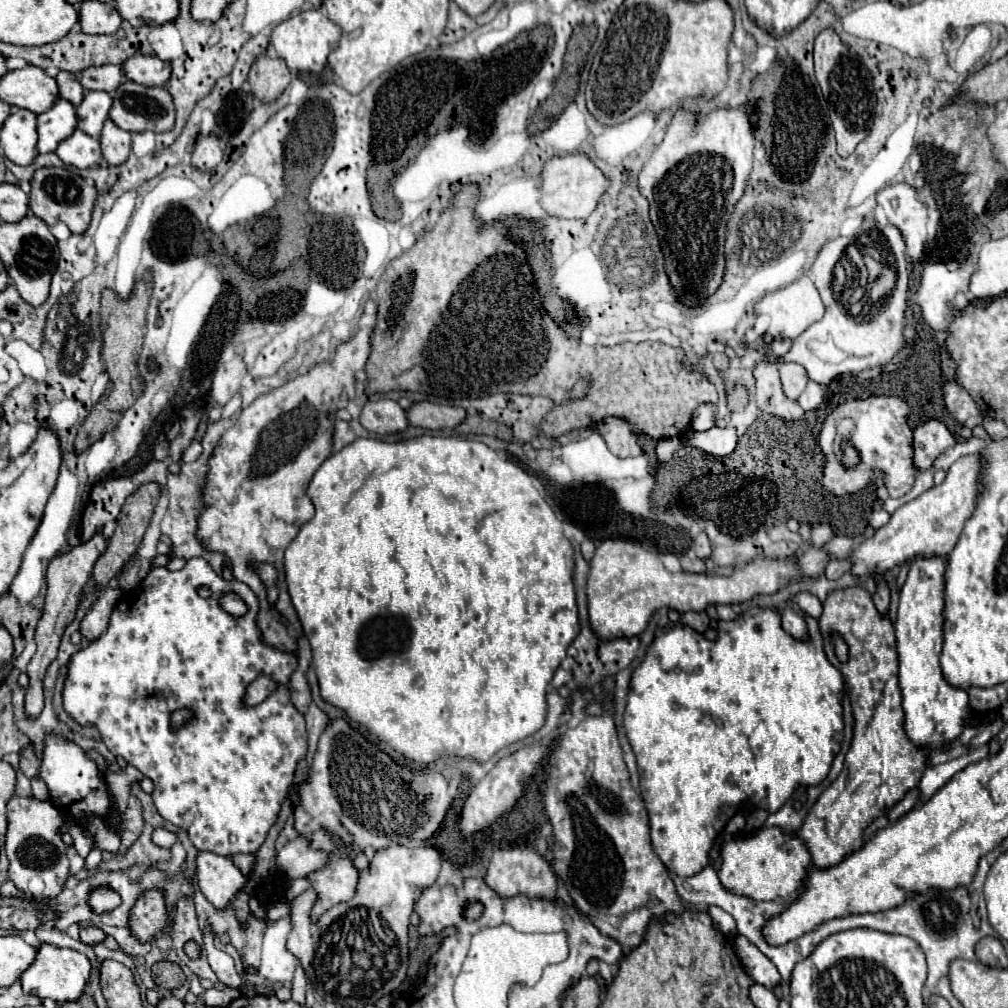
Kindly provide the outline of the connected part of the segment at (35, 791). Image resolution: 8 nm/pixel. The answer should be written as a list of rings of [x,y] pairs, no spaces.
[[[34,777],[31,780],[31,785],[32,795],[36,797],[36,799],[42,799],[42,801],[48,801],[48,799],[50,799],[50,791],[48,791],[48,787],[46,787],[46,783],[44,783],[42,779]]]

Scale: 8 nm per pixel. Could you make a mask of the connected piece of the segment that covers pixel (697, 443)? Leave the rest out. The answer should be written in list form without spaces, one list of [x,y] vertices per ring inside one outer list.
[[[712,427],[710,431],[694,431],[694,429],[688,429],[686,435],[682,437],[682,441],[690,447],[696,447],[696,449],[702,449],[704,453],[710,453],[710,455],[716,455],[718,453],[730,453],[736,445],[736,435],[734,435],[734,429],[732,427]]]

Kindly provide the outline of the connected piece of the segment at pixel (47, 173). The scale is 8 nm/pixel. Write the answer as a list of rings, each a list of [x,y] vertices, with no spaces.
[[[42,167],[34,171],[34,177],[30,181],[32,191],[30,191],[30,211],[46,221],[48,225],[54,223],[66,223],[72,233],[84,233],[90,223],[92,207],[96,201],[96,189],[88,185],[80,175],[66,167]]]

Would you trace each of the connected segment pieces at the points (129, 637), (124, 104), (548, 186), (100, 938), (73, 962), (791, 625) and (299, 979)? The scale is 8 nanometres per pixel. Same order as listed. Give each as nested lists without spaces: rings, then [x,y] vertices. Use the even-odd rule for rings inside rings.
[[[190,559],[180,571],[170,571],[166,567],[154,567],[146,575],[146,579],[140,583],[140,589],[136,593],[128,593],[128,595],[124,595],[118,601],[118,605],[112,611],[112,617],[110,617],[110,623],[108,623],[106,633],[100,635],[98,639],[94,639],[88,647],[80,649],[78,653],[74,653],[70,657],[68,675],[66,675],[66,683],[64,683],[64,689],[62,689],[62,705],[64,705],[64,711],[78,725],[82,725],[82,727],[94,725],[100,731],[104,745],[114,755],[124,757],[130,765],[134,765],[136,769],[140,769],[144,777],[148,777],[148,779],[154,781],[152,799],[154,799],[154,805],[156,805],[158,813],[166,821],[170,821],[170,823],[186,829],[188,835],[190,835],[190,841],[194,843],[196,849],[200,849],[200,851],[212,851],[212,853],[222,855],[222,857],[228,857],[228,859],[234,857],[234,855],[238,855],[238,853],[254,853],[264,843],[268,829],[272,827],[272,823],[278,817],[280,803],[288,795],[288,789],[290,789],[290,785],[294,781],[296,765],[306,755],[306,747],[308,747],[308,733],[306,733],[306,725],[304,725],[304,715],[290,701],[290,689],[288,689],[288,683],[290,683],[292,673],[296,671],[298,659],[296,659],[296,655],[288,655],[284,651],[272,649],[272,647],[268,647],[268,645],[264,645],[260,641],[260,635],[258,635],[258,629],[256,629],[256,613],[258,613],[258,599],[250,591],[250,587],[244,585],[244,583],[240,583],[240,581],[236,581],[236,579],[222,581],[222,577],[216,575],[212,571],[212,567],[204,559]],[[200,585],[208,585],[212,589],[212,597],[210,599],[202,599],[196,593],[196,587],[200,587]],[[224,593],[236,593],[240,599],[244,599],[246,605],[248,605],[246,615],[234,617],[234,615],[226,613],[222,609],[222,605],[220,605],[220,599],[222,599]],[[260,675],[272,677],[276,681],[276,691],[270,693],[270,697],[266,697],[258,707],[240,707],[246,687],[256,677],[260,677]],[[182,707],[190,709],[196,715],[190,721],[190,733],[174,733],[170,729],[170,713],[176,711],[176,709],[182,709]]]
[[[124,81],[114,93],[112,93],[112,109],[110,119],[124,131],[136,133],[136,131],[168,131],[174,125],[174,105],[170,99],[170,93],[162,87],[144,87],[134,81]]]
[[[572,153],[564,157],[554,157],[544,165],[542,171],[542,207],[554,217],[588,217],[602,195],[608,191],[610,179],[594,165],[594,161],[586,153]]]
[[[84,927],[80,931],[80,941],[86,943],[86,945],[96,945],[96,943],[104,943],[106,939],[106,933],[98,927]]]
[[[44,943],[38,947],[34,963],[20,975],[20,983],[22,983],[22,991],[28,995],[64,1003],[64,1001],[76,1001],[84,993],[84,985],[88,977],[90,977],[90,961],[86,959],[86,955]]]
[[[786,607],[784,613],[782,613],[782,627],[796,639],[806,639],[806,623],[804,619],[792,609],[792,607]]]
[[[298,967],[294,973],[294,983],[292,983],[292,999],[296,1003],[304,1003],[304,993],[306,993],[306,975],[302,967]]]

